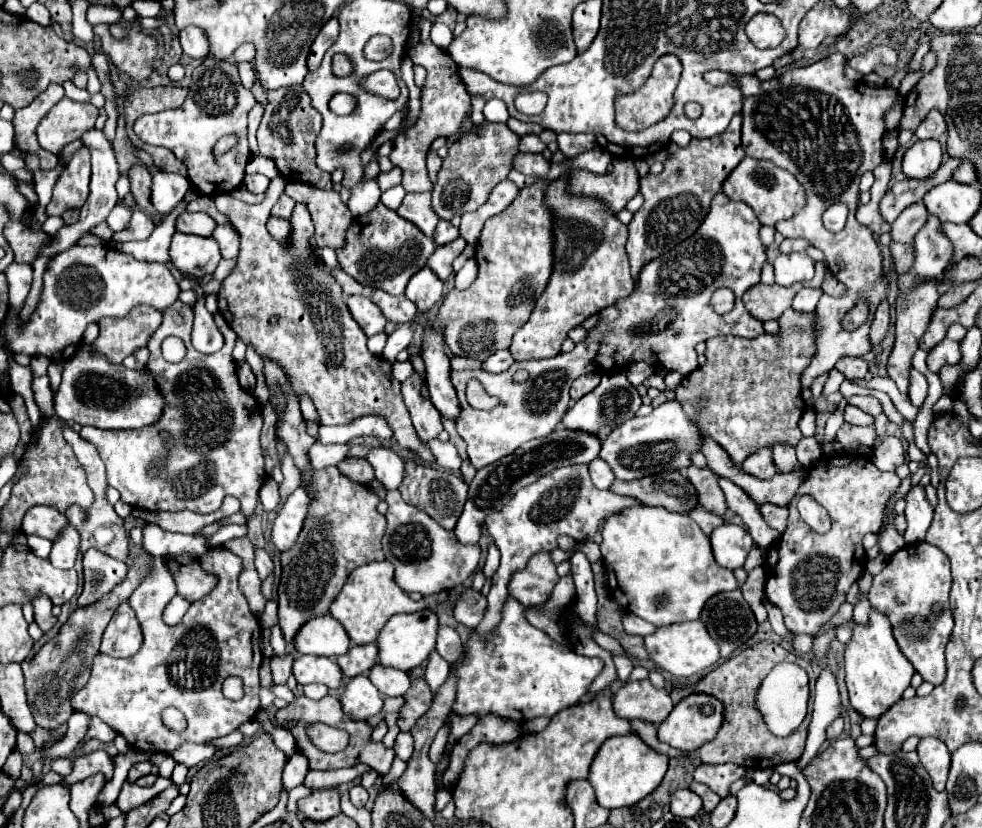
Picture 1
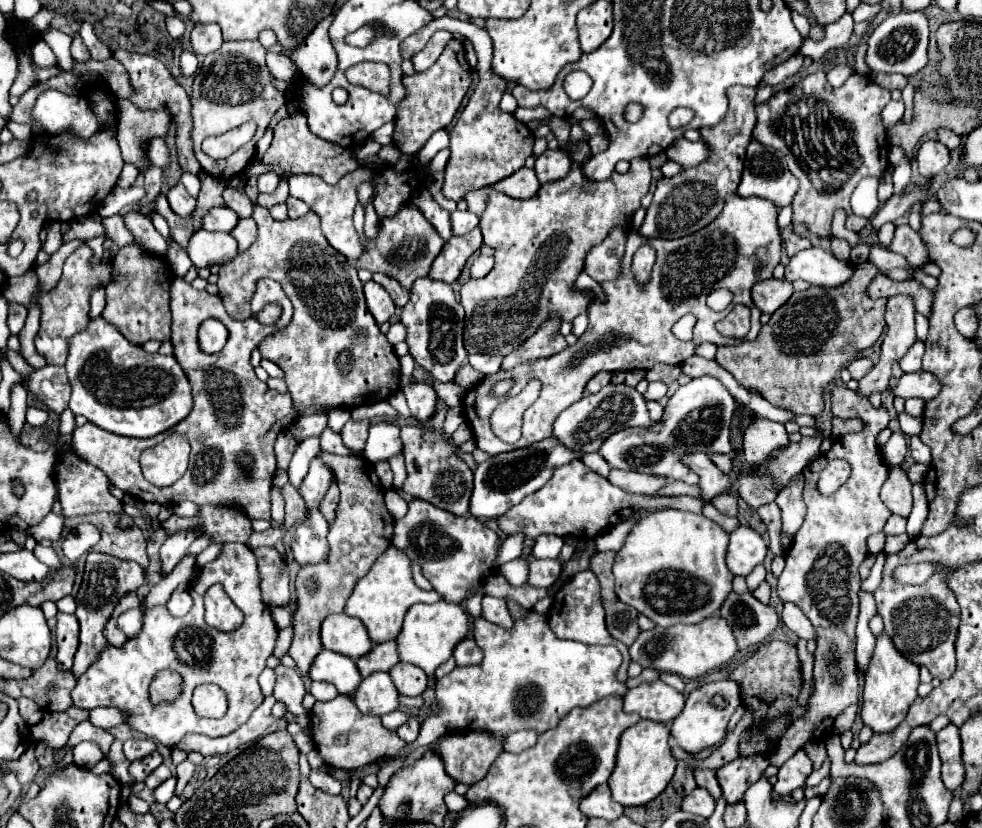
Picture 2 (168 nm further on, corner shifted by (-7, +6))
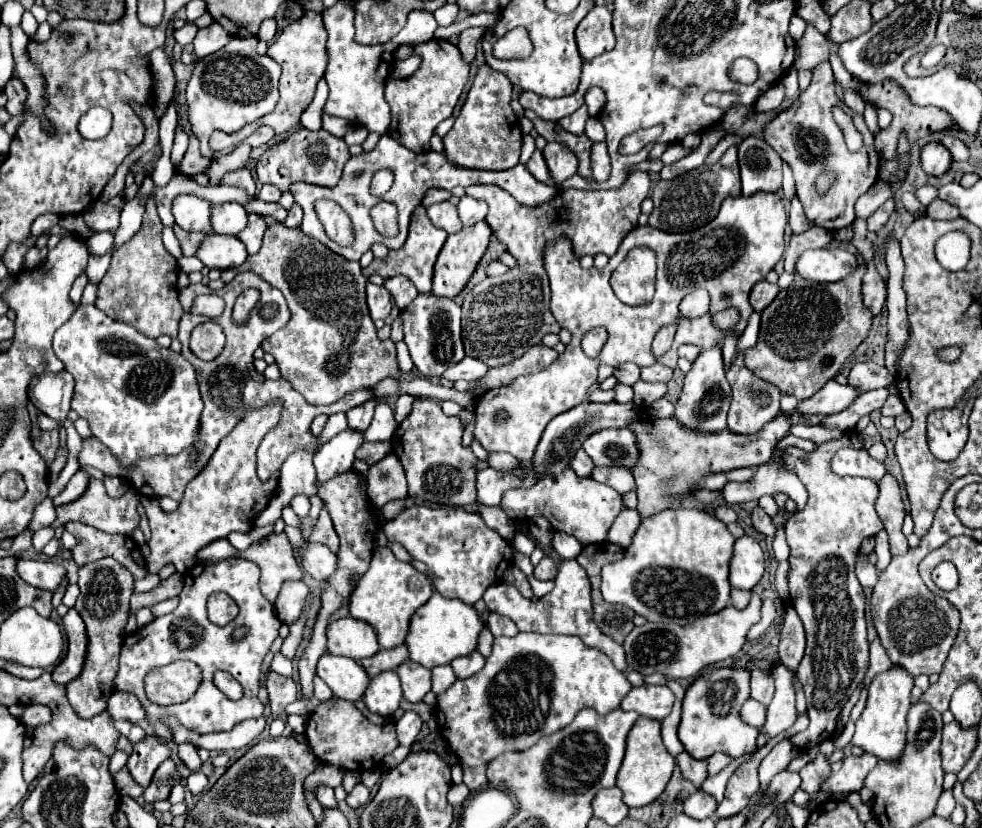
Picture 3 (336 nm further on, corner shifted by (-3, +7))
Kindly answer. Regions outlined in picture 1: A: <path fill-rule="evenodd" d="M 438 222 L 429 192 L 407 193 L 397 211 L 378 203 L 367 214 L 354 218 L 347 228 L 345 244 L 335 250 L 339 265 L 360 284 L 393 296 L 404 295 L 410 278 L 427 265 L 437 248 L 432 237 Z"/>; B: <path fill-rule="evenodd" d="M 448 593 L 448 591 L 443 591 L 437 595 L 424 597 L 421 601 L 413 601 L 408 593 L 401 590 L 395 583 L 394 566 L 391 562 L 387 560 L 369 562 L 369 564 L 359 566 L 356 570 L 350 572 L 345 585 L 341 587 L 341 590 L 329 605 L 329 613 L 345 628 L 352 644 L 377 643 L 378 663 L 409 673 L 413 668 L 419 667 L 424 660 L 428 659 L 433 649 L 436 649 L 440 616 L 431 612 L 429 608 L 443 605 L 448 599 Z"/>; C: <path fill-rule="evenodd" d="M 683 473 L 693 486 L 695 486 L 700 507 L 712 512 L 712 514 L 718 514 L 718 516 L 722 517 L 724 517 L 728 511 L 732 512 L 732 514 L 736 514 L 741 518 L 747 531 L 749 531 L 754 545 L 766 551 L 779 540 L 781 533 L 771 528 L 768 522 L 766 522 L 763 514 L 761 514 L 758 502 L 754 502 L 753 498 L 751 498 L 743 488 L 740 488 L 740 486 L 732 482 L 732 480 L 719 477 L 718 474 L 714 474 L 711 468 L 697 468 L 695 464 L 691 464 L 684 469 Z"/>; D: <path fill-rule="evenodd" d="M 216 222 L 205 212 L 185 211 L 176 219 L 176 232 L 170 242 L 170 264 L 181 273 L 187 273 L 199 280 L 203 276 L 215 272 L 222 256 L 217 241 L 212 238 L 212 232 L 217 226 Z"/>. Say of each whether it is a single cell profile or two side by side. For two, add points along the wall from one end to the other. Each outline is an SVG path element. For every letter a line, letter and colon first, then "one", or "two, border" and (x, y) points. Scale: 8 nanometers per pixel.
A: two, border (396, 213), (414, 223), (431, 238)
B: two, border (428, 608), (421, 608), (412, 612), (395, 613), (378, 632), (376, 642)
C: two, border (720, 477), (720, 489), (728, 510)
D: two, border (176, 232), (180, 231), (211, 237)

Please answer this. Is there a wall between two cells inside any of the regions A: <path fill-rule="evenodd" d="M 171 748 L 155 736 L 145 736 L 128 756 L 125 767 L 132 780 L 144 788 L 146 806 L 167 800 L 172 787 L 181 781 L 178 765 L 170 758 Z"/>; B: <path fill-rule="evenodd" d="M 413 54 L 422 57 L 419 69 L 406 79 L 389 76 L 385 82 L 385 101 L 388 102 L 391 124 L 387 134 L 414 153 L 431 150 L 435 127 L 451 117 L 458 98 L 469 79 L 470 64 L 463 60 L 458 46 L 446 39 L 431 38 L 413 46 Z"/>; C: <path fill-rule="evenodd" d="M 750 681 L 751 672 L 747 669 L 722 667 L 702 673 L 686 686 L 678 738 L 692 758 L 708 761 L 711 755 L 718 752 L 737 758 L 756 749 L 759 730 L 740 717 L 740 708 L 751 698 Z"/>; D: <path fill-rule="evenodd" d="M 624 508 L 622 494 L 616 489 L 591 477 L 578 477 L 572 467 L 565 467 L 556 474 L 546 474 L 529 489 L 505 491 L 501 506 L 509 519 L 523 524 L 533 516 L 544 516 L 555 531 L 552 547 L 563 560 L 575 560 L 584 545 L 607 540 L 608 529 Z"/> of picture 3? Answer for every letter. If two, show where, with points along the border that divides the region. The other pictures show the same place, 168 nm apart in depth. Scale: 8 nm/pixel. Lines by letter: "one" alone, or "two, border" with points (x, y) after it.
A: two, border (169, 758), (166, 758), (155, 769), (150, 782), (145, 788)
B: one
C: one
D: two, border (555, 531), (561, 530), (566, 532), (583, 545)

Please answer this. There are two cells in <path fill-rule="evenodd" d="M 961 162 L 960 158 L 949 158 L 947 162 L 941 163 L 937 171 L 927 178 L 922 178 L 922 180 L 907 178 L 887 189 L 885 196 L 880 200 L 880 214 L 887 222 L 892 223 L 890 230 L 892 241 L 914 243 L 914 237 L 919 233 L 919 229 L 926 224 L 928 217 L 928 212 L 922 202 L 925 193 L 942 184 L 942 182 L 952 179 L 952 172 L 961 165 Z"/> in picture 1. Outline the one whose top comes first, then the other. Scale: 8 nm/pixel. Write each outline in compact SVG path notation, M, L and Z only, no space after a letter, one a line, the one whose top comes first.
M949 158L941 163L937 171L922 180L907 178L887 189L880 200L880 214L890 223L895 222L907 207L923 200L931 188L952 179L952 172L961 165L960 158Z
M922 201L915 202L901 213L892 223L890 234L892 241L901 243L914 243L914 237L919 233L919 229L926 224L928 212Z

